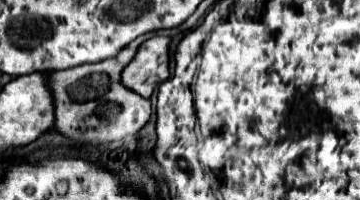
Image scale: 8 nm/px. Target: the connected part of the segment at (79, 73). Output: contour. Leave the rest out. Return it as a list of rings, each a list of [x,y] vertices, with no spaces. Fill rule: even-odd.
[[[139,37],[127,45],[117,57],[109,61],[89,63],[89,65],[77,65],[73,69],[57,71],[51,77],[51,89],[55,95],[55,129],[67,135],[75,141],[121,141],[125,137],[137,135],[151,117],[151,101],[133,93],[131,89],[125,89],[121,85],[121,69],[129,65],[133,55],[137,53],[141,41]],[[119,109],[117,115],[111,111]]]

